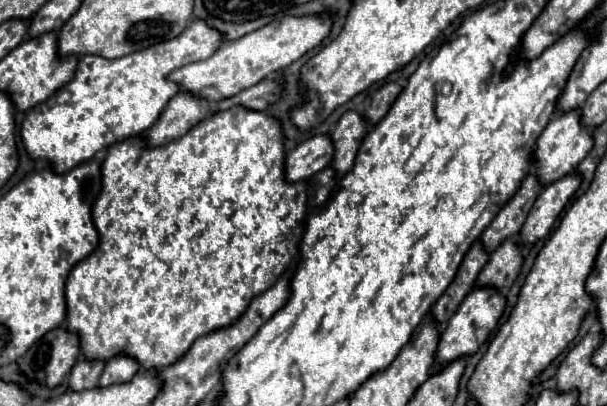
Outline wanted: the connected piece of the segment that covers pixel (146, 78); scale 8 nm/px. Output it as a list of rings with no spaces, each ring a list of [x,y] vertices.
[[[192,20],[180,36],[116,60],[94,54],[82,56],[74,80],[26,112],[20,136],[28,156],[44,160],[56,174],[64,174],[114,142],[142,134],[178,92],[178,86],[166,76],[186,64],[210,58],[222,42],[222,34],[206,26],[206,22]]]

